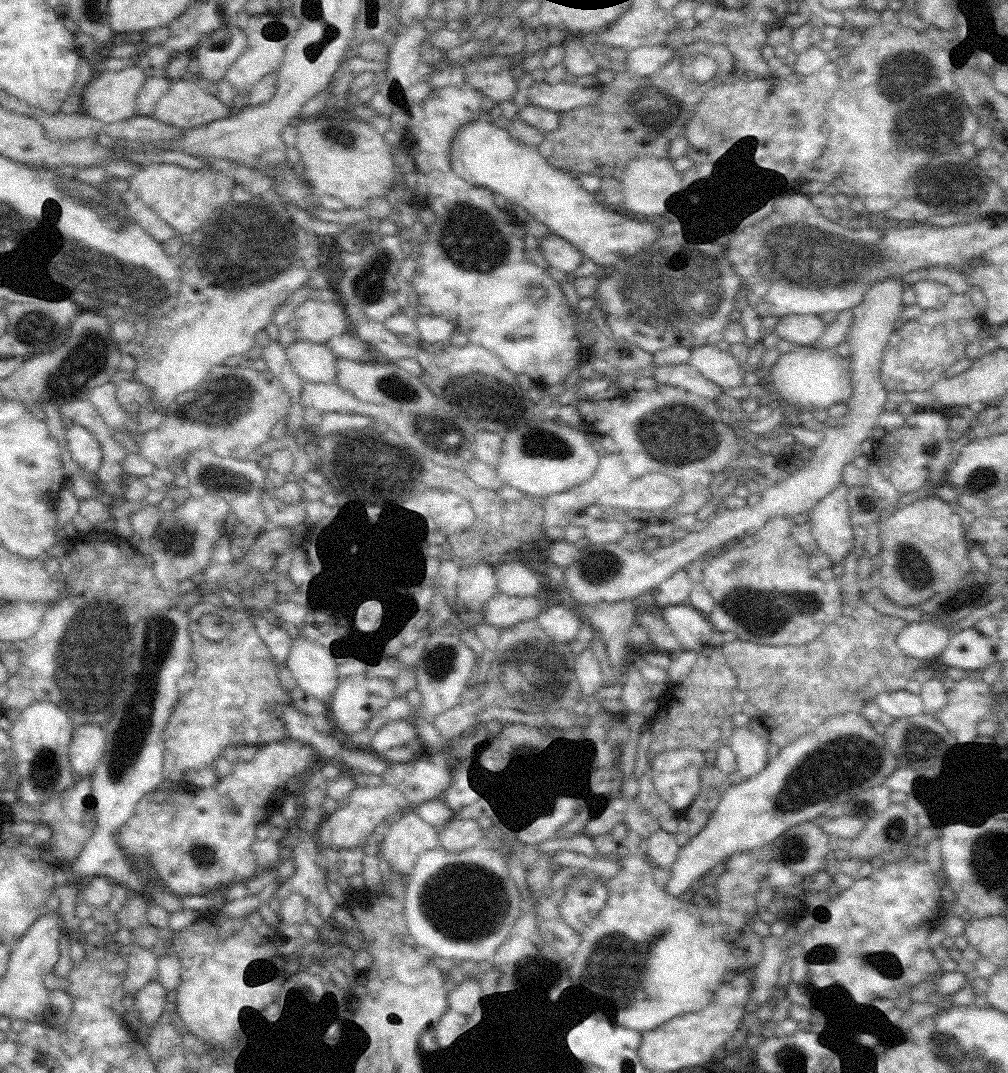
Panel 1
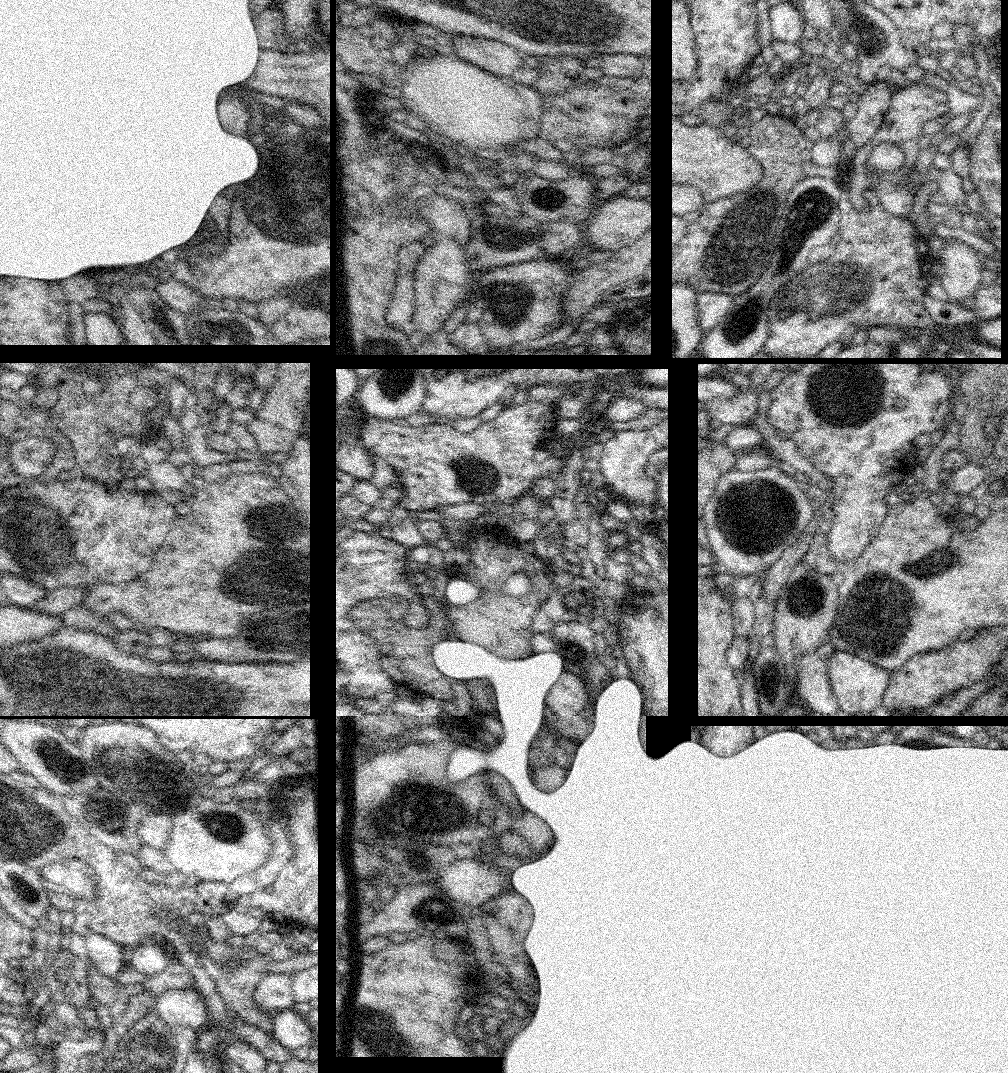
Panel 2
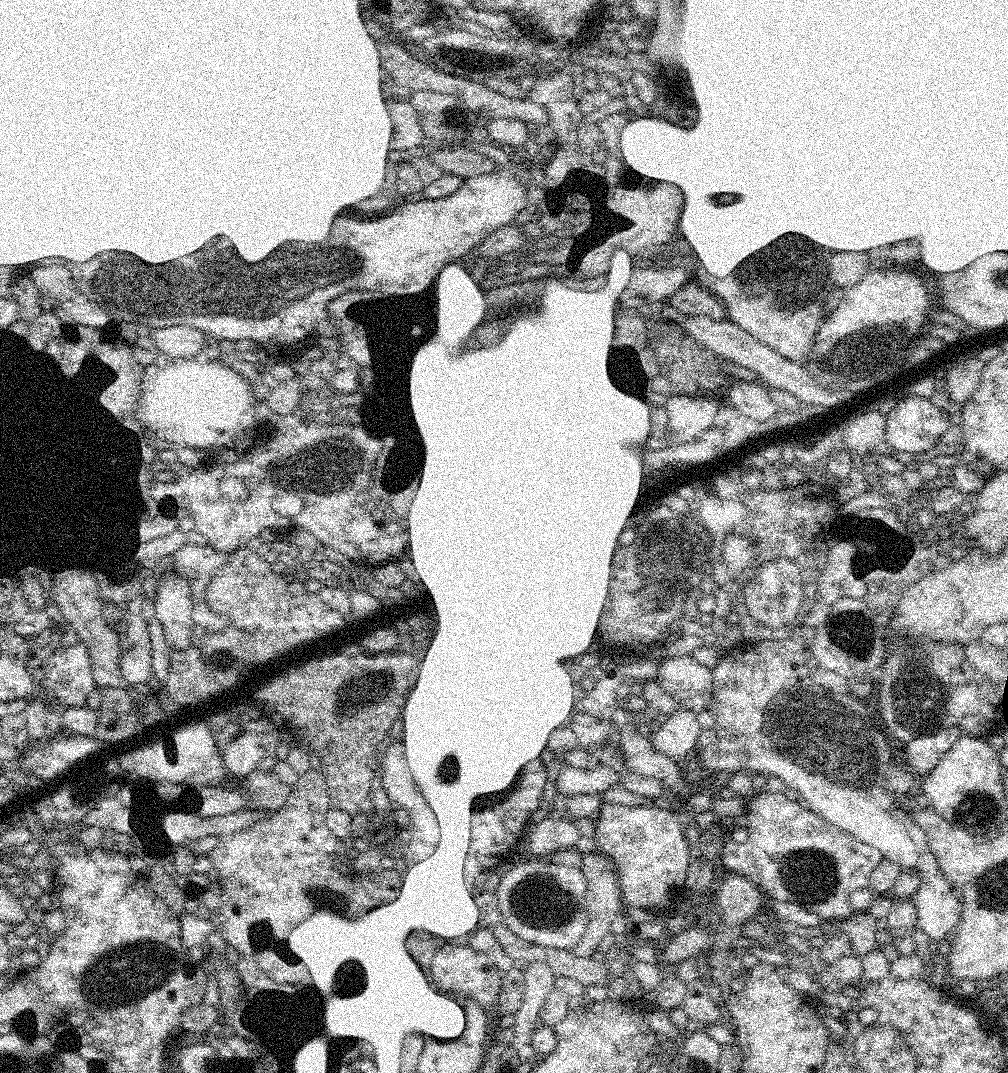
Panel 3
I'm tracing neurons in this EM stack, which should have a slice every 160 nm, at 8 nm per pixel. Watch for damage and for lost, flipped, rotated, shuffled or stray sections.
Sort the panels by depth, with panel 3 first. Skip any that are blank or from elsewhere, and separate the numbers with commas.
3, 2, 1

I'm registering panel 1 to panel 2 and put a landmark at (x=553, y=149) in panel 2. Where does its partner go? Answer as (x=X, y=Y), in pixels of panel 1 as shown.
(x=889, y=402)

